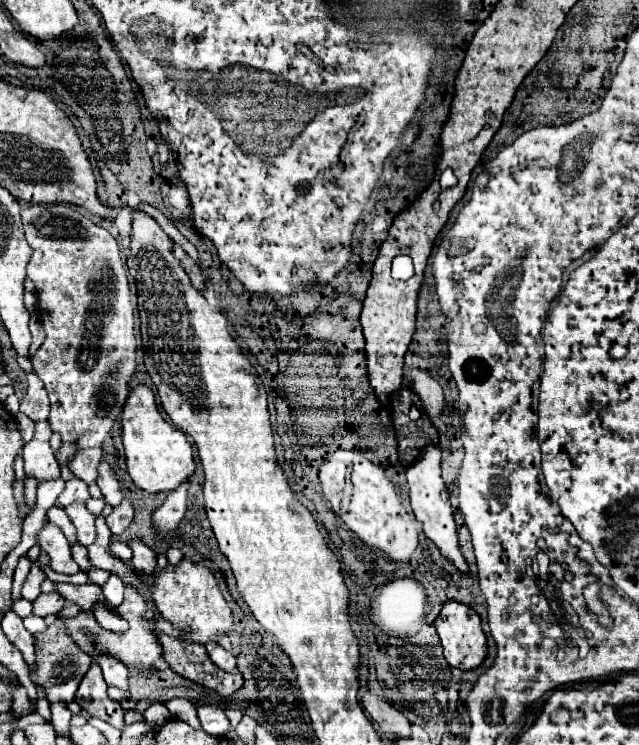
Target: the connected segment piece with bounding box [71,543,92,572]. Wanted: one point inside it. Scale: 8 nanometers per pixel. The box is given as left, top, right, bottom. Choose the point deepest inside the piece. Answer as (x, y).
(79, 553)

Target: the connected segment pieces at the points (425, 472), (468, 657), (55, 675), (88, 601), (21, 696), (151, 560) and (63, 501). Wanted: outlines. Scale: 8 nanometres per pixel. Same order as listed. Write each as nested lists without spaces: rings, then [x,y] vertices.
[[[427,446],[421,454],[421,458],[407,468],[407,482],[409,482],[409,496],[411,496],[411,508],[417,516],[417,520],[423,524],[423,532],[427,538],[431,538],[445,558],[449,558],[461,572],[469,572],[465,558],[459,552],[457,546],[457,526],[453,520],[451,504],[449,504],[449,492],[441,478],[441,450],[439,446]]]
[[[457,600],[445,602],[441,614],[435,618],[435,628],[441,638],[443,656],[449,662],[449,666],[457,666],[461,670],[471,670],[483,662],[483,658],[487,654],[487,638],[481,630],[481,618],[471,606],[461,604]]]
[[[55,620],[55,624],[49,626],[45,632],[33,634],[33,646],[35,646],[35,664],[29,668],[33,684],[45,692],[49,704],[71,702],[75,698],[81,678],[91,666],[91,658],[79,646],[75,646],[73,640],[69,640],[69,634],[65,634],[65,624],[61,620]]]
[[[55,584],[55,590],[67,600],[81,606],[81,610],[93,610],[93,604],[97,600],[103,600],[101,588],[97,584],[85,584],[85,586],[73,586],[73,584]]]
[[[9,682],[11,684],[11,712],[13,714],[33,714],[33,704],[29,702],[27,698],[27,692],[25,692],[25,686],[19,684],[19,682]]]
[[[131,538],[129,542],[129,548],[133,550],[133,558],[131,558],[131,566],[141,572],[141,574],[149,574],[155,570],[155,564],[157,564],[157,558],[155,558],[155,552],[139,538]]]
[[[73,478],[73,480],[69,480],[69,482],[65,484],[65,490],[59,494],[57,502],[59,502],[61,506],[69,506],[69,504],[73,504],[73,502],[87,502],[89,498],[91,498],[89,486],[87,486],[83,480]]]

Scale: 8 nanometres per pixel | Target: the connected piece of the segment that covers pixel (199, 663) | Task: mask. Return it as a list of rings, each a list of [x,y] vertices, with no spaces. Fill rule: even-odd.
[[[159,632],[159,642],[163,646],[165,662],[177,674],[215,690],[223,698],[235,694],[245,682],[241,672],[227,674],[227,672],[215,668],[205,652],[205,646],[193,646],[189,642],[181,642],[179,638],[169,638],[163,632]]]

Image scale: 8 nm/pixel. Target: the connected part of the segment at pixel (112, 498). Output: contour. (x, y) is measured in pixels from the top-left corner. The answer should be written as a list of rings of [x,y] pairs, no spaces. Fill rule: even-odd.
[[[105,462],[99,466],[99,478],[97,478],[97,484],[99,484],[101,492],[105,494],[105,502],[107,502],[107,504],[117,506],[117,504],[123,500],[123,492],[121,492],[119,480],[117,480],[117,476],[113,474],[113,470],[111,470]]]

